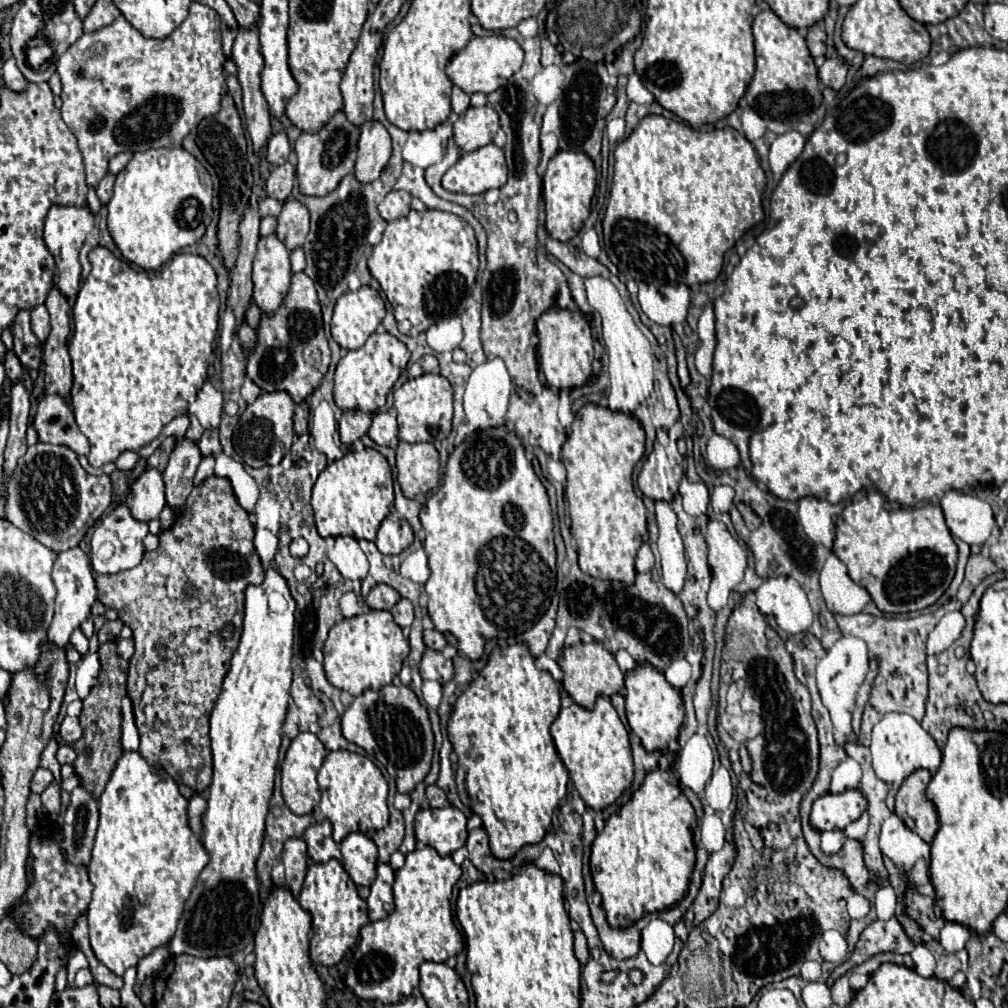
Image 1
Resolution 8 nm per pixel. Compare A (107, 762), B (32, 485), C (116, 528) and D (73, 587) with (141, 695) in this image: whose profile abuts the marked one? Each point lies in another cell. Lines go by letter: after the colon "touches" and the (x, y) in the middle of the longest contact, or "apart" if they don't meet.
A: touches (127, 678)
B: apart
C: touches (123, 570)
D: touches (96, 587)

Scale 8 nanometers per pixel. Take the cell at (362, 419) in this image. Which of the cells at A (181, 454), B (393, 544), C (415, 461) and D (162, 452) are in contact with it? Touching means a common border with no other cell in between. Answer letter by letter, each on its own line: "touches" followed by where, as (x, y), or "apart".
A: apart
B: apart
C: apart
D: apart

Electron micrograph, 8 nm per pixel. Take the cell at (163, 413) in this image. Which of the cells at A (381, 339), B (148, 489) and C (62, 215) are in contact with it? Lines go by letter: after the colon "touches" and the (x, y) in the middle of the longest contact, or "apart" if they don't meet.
A: apart
B: apart
C: touches (78, 290)

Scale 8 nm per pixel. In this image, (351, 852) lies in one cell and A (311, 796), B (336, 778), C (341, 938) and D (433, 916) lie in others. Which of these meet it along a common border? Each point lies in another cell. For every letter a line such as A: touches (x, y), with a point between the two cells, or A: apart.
A: apart
B: touches (357, 832)
C: touches (348, 874)
D: apart

